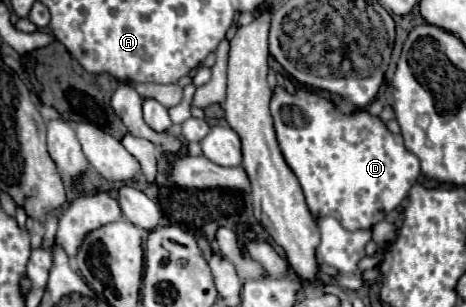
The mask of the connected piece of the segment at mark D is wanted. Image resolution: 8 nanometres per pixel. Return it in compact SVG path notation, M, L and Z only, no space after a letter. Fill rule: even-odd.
M275 88L271 98L271 116L283 158L295 172L311 214L333 216L345 230L371 228L373 224L377 224L381 216L385 218L387 212L395 210L401 204L401 200L407 196L409 188L421 174L419 158L405 148L403 136L391 134L385 124L379 118L371 116L367 110L357 110L347 116L341 114L329 100L311 90L301 88L295 94L289 94L283 88Z

